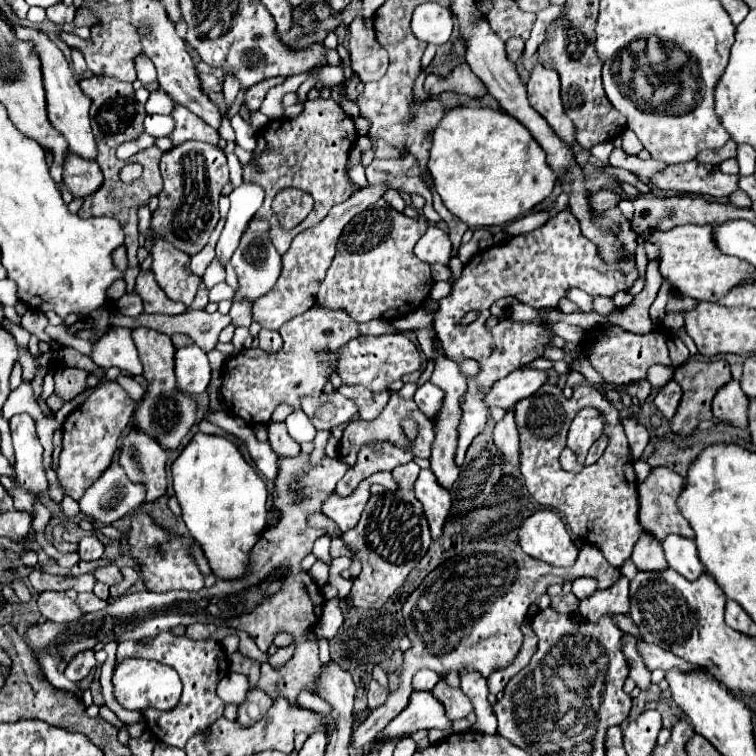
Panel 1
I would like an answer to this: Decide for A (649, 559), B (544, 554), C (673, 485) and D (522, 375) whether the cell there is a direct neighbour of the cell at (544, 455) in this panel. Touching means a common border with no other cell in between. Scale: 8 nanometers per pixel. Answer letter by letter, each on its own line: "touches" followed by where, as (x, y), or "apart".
A: touches (635, 543)
B: touches (561, 518)
C: touches (639, 507)
D: touches (529, 395)

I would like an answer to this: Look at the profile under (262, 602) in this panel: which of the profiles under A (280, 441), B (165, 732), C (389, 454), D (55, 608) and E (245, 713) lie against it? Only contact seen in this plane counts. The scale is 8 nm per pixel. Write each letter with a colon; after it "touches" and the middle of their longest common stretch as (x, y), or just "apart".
A: touches (290, 458)
B: touches (158, 634)
C: touches (340, 478)
D: touches (65, 622)
E: touches (266, 692)

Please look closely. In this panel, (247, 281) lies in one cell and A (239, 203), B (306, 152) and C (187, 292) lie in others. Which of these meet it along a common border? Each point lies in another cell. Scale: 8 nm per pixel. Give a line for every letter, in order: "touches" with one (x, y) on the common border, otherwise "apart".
A: touches (239, 239)
B: touches (266, 234)
C: apart

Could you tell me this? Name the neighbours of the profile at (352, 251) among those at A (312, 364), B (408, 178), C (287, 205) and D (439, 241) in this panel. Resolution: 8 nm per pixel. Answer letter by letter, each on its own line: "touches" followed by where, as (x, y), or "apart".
A: touches (350, 314)
B: touches (425, 219)
C: apart
D: touches (416, 244)

